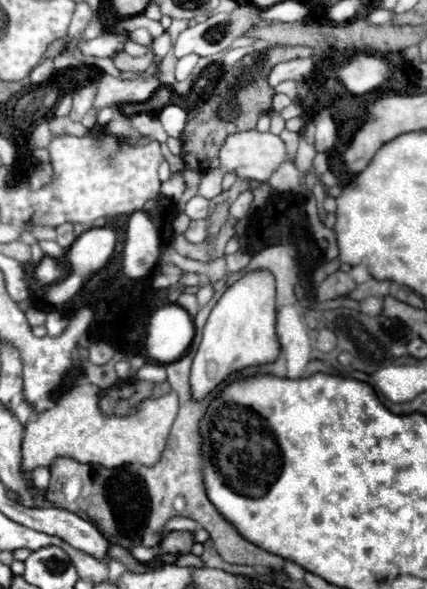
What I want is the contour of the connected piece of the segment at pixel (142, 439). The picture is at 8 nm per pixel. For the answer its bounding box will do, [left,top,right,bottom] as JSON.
[23,381,177,473]

